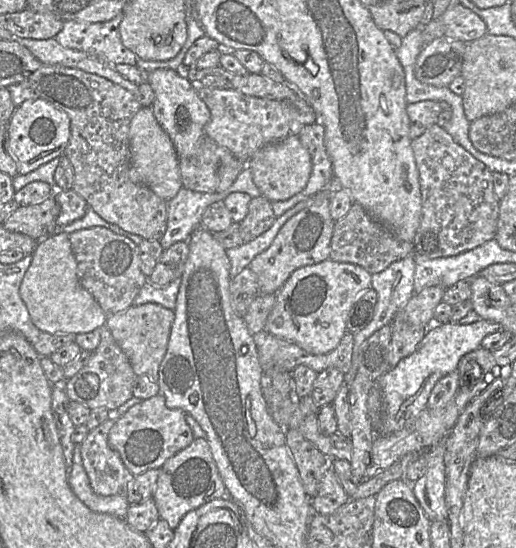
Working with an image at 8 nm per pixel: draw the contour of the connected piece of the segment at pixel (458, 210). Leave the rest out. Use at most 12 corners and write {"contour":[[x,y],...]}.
{"contour":[[438,124],[412,140],[413,244],[429,259],[494,239],[493,173]]}

